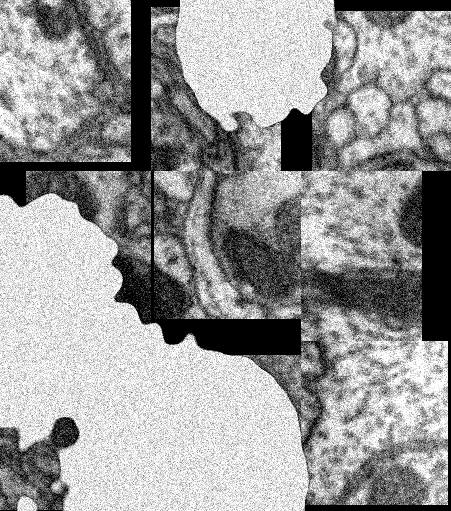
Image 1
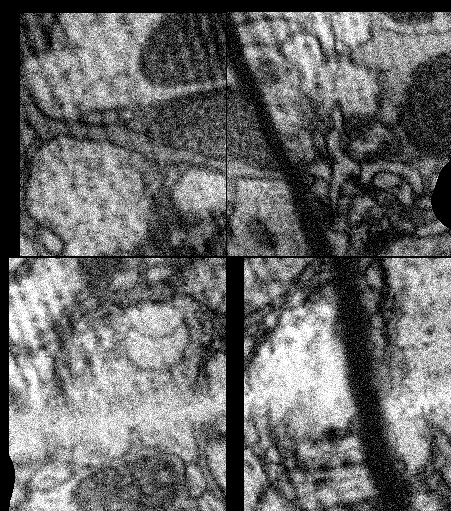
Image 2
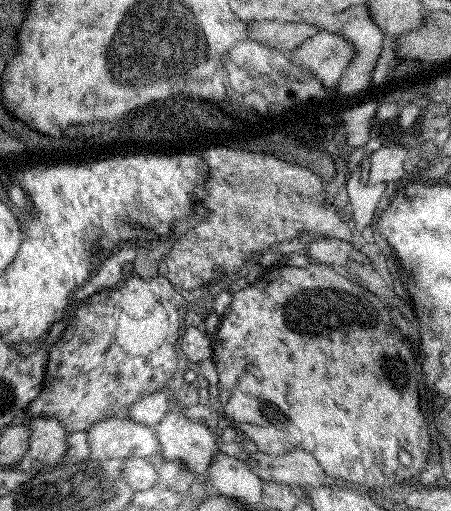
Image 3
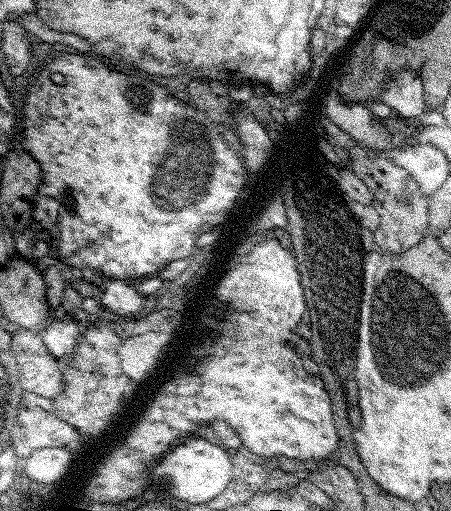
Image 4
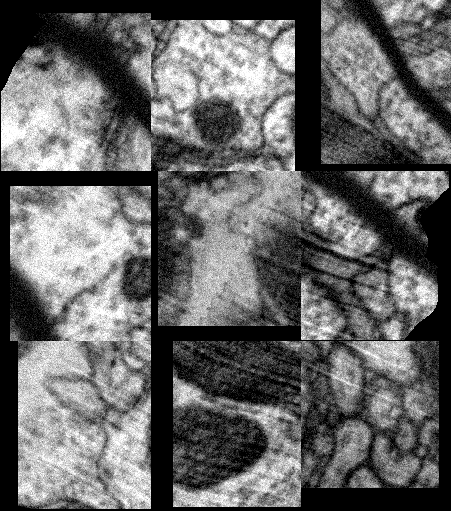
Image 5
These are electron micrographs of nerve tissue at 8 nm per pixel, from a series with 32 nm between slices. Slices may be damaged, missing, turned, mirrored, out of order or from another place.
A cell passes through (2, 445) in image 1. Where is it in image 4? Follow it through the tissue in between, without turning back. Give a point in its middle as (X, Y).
(54, 285)

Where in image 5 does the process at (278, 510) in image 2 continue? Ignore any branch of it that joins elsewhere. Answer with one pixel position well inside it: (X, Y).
(346, 375)

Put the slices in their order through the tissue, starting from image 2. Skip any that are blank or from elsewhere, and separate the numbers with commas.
2, 4, 3, 5, 1

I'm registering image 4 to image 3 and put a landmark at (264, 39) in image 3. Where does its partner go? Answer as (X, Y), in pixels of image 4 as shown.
(433, 220)

